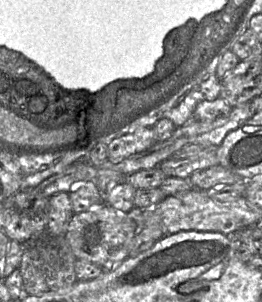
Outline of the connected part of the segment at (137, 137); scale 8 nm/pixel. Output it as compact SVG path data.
M154 127L141 128L132 134L127 134L109 144L108 160L120 162L135 154L143 152L155 143Z

